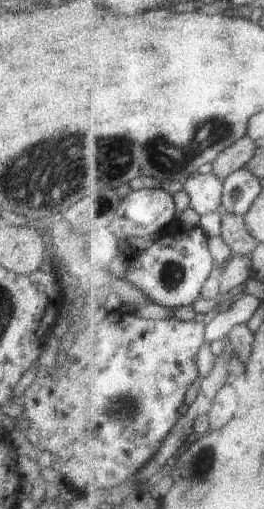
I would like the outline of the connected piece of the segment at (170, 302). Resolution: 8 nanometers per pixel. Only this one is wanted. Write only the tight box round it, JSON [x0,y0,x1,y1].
[114,222,218,310]

